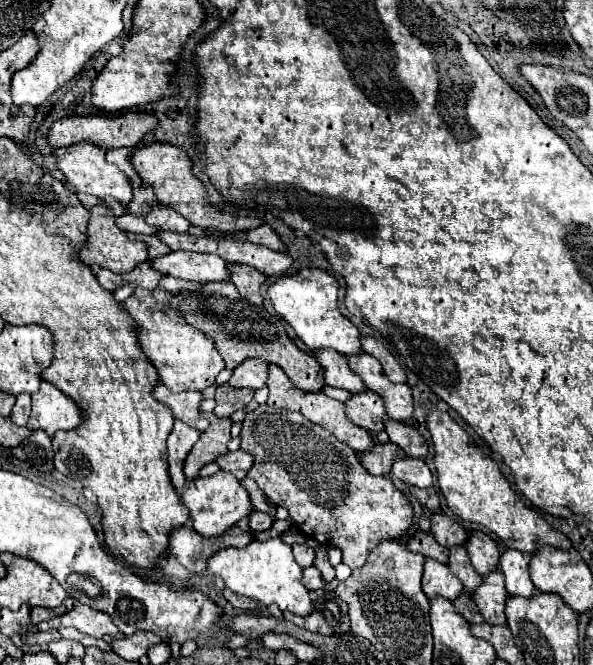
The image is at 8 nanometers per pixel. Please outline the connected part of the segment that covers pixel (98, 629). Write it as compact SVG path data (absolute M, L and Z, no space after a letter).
M80 602L74 604L74 608L70 612L66 612L64 616L56 616L52 620L40 622L38 630L48 630L48 628L60 628L60 626L74 626L84 634L90 634L94 638L104 638L106 634L112 638L118 638L118 628L112 622L112 618L100 610L92 610Z

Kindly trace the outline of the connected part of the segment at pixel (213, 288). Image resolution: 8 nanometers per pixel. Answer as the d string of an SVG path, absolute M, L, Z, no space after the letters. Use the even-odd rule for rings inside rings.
M210 282L208 290L212 296L208 298L198 298L198 312L188 310L188 296L176 296L172 298L174 306L182 308L182 314L186 316L188 324L196 324L218 348L222 354L226 368L236 368L248 358L264 358L272 364L278 364L288 372L288 378L296 384L296 388L304 392L320 392L324 384L324 368L316 362L314 356L302 352L296 344L292 344L288 332L286 332L286 322L274 312L268 312L264 306L254 306L246 298L240 296L236 286L232 282Z

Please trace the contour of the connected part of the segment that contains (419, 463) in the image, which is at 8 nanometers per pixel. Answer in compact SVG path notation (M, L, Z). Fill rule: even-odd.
M416 458L398 460L392 468L392 474L410 486L418 486L418 488L432 486L432 474L424 464L424 460L416 460Z

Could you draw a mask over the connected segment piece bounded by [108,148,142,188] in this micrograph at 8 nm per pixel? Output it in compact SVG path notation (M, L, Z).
M120 148L120 150L110 150L108 152L108 162L112 162L112 164L116 164L130 180L132 180L132 186L134 188L138 188L140 184L142 184L142 180L140 180L140 176L138 176L138 172L134 170L134 166L132 166L132 162L130 162L130 154L134 152L134 148Z

